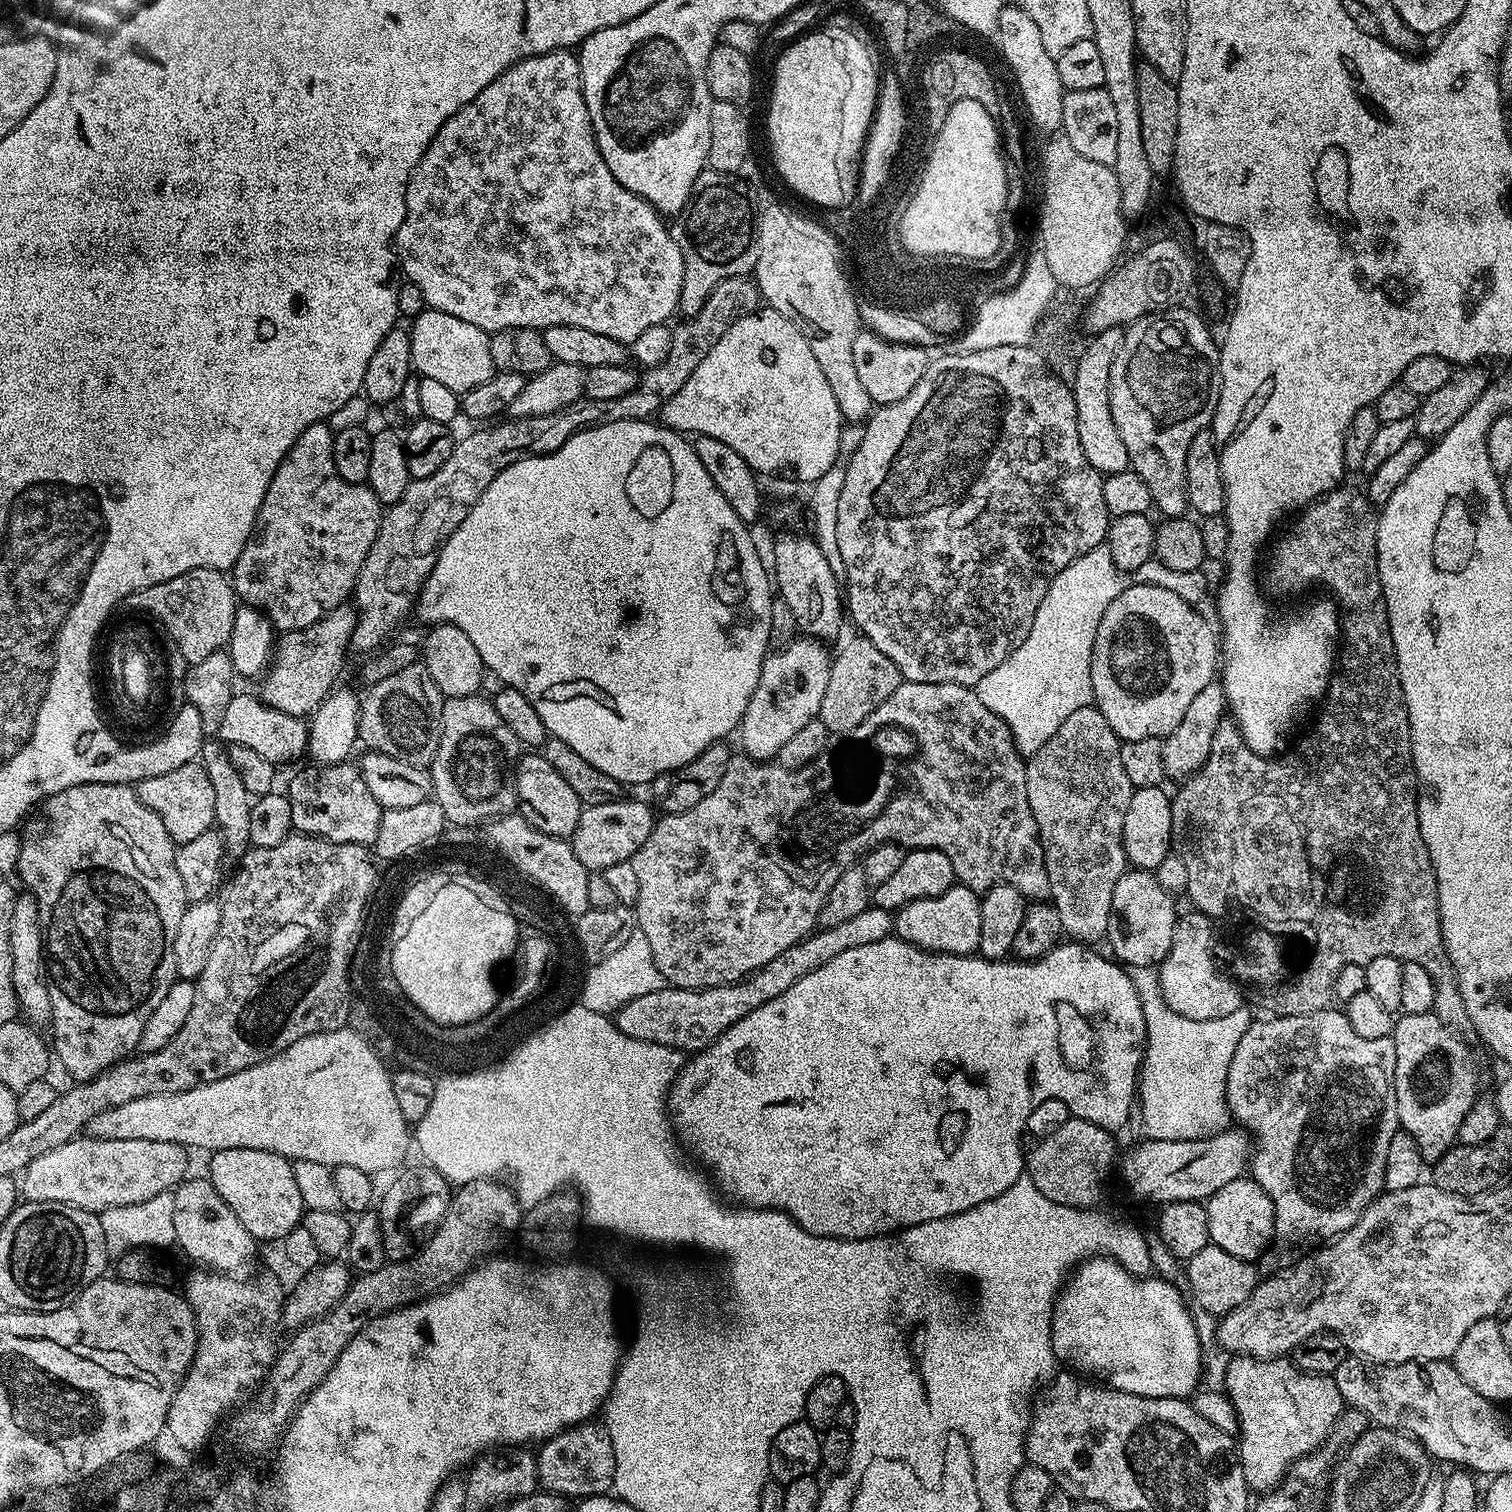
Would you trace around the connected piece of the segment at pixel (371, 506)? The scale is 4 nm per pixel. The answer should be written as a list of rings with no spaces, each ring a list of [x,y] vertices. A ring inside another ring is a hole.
[[[324,422],[302,430],[298,442],[294,442],[294,446],[290,446],[290,450],[282,458],[282,462],[278,466],[278,470],[274,474],[274,478],[264,495],[264,501],[260,507],[260,515],[255,526],[252,527],[252,537],[246,542],[242,554],[238,554],[236,565],[230,569],[230,579],[233,588],[236,590],[237,597],[247,607],[256,608],[264,613],[268,617],[268,621],[272,623],[272,627],[281,633],[302,630],[306,626],[318,622],[327,612],[345,603],[353,595],[356,579],[362,570],[362,562],[366,562],[366,554],[370,554],[370,546],[374,546],[374,538],[380,529],[380,518],[382,515],[380,499],[372,493],[372,489],[367,484],[351,484],[340,477],[338,470],[334,466],[333,435],[332,429]]]

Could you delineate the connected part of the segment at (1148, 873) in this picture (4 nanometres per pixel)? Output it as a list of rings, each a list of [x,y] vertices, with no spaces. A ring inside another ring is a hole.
[[[1126,870],[1118,883],[1114,885],[1114,898],[1110,902],[1110,922],[1108,923],[1108,935],[1106,944],[1112,947],[1111,955],[1121,965],[1129,969],[1138,966],[1150,966],[1156,968],[1170,954],[1170,946],[1174,942],[1174,930],[1178,919],[1173,893],[1168,892],[1159,885],[1155,871],[1152,870]]]

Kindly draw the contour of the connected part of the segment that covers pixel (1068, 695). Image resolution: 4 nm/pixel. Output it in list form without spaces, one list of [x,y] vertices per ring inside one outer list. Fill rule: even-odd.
[[[1106,546],[1082,554],[1050,582],[1050,590],[1046,590],[1046,598],[1042,598],[1042,606],[1034,614],[1034,626],[1030,626],[1026,642],[1011,652],[1002,666],[994,666],[986,678],[975,684],[974,691],[982,698],[986,710],[1006,722],[1021,756],[1031,758],[1074,710],[1093,703],[1094,638],[1106,606],[1118,598],[1125,586],[1125,573],[1116,569]]]

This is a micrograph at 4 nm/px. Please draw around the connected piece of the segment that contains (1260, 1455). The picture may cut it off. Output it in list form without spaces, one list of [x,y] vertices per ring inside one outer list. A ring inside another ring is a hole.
[[[1233,1355],[1226,1370],[1224,1392],[1236,1411],[1240,1423],[1238,1433],[1238,1467],[1253,1493],[1271,1492],[1284,1480],[1288,1467],[1298,1458],[1315,1452],[1332,1432],[1340,1411],[1346,1405],[1332,1376],[1315,1376],[1301,1372],[1291,1359],[1259,1360],[1253,1356]]]

